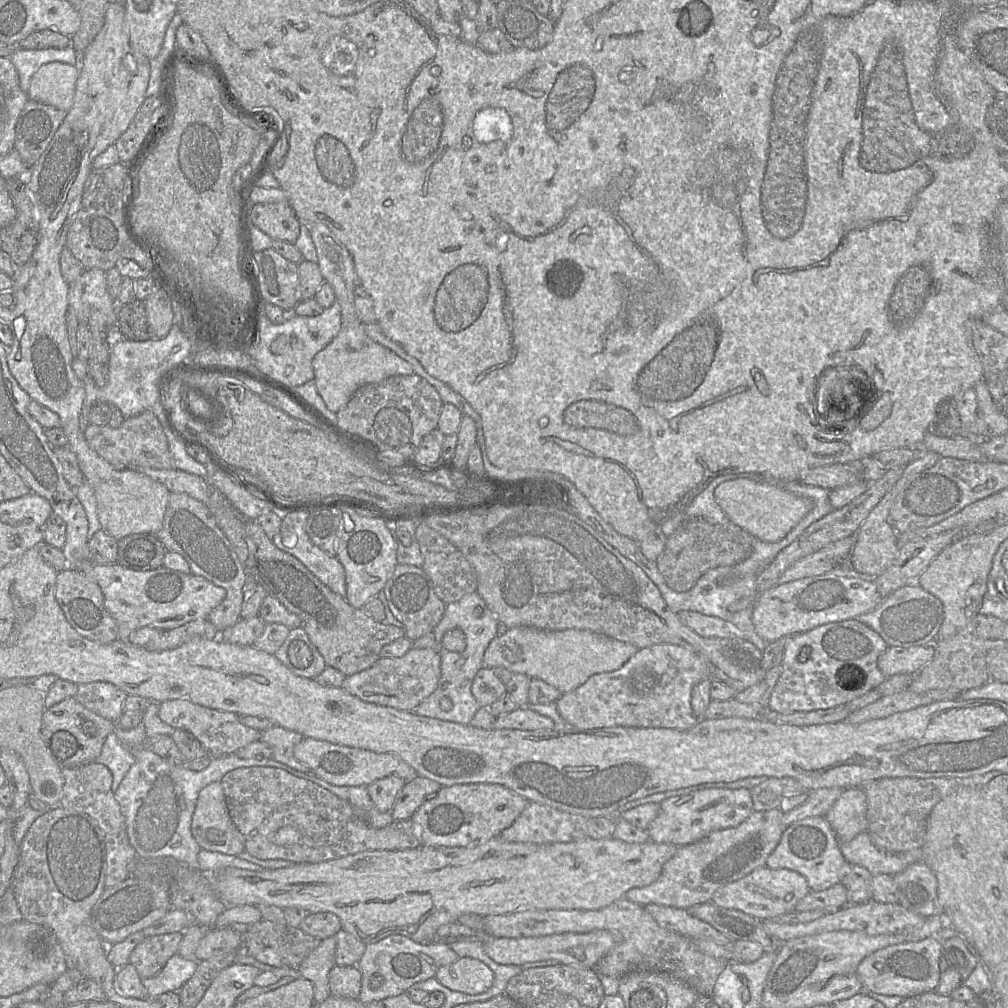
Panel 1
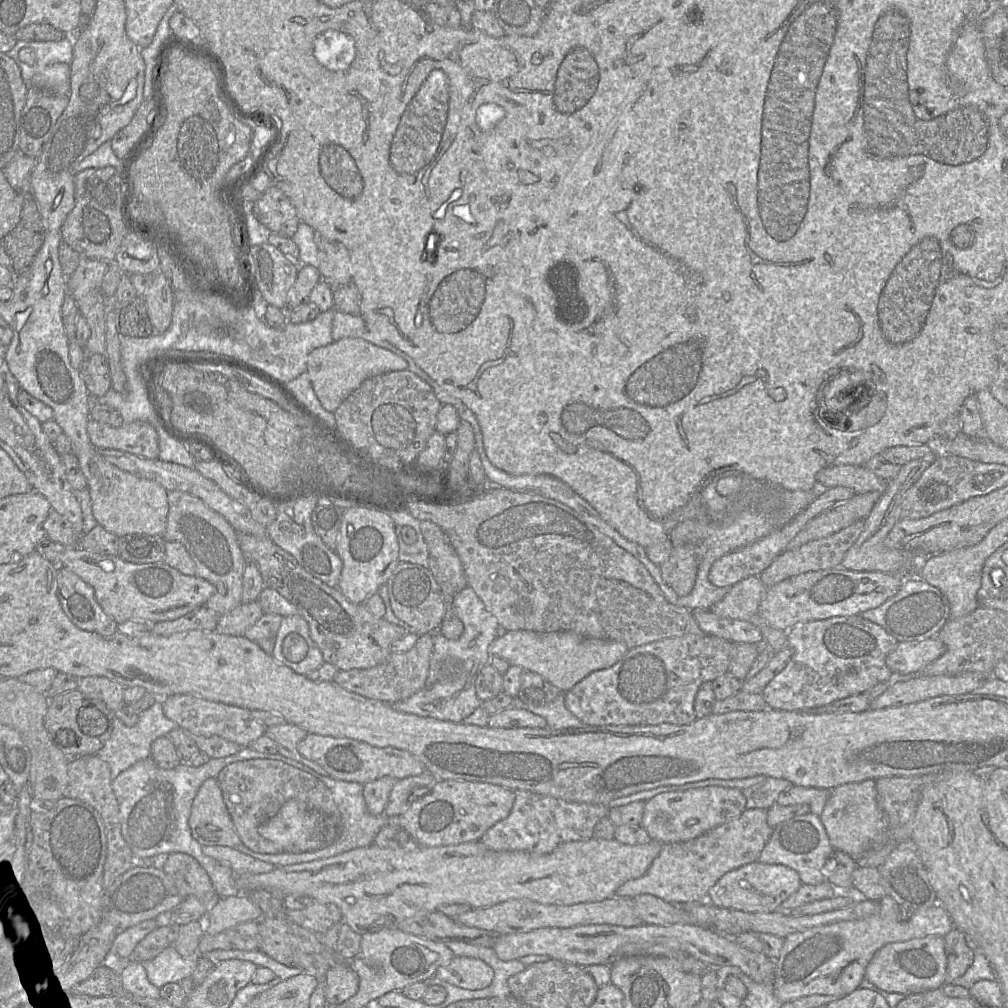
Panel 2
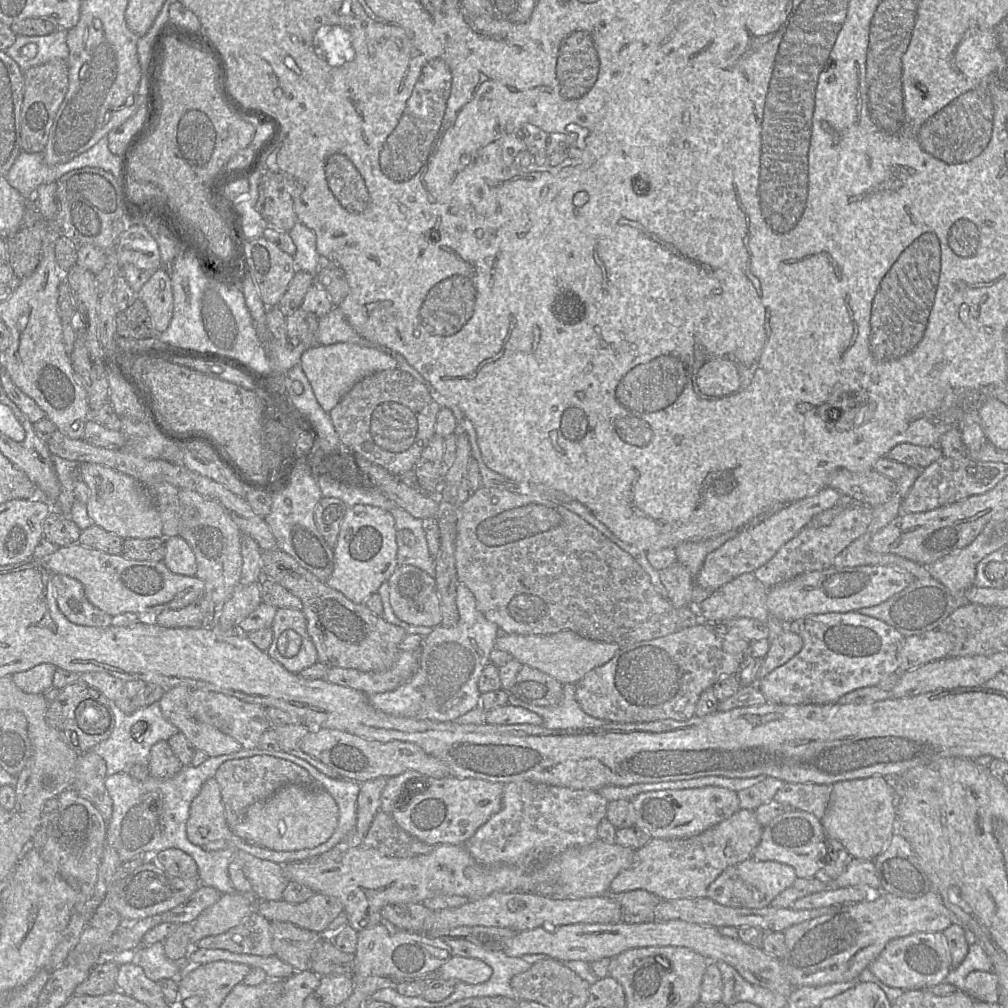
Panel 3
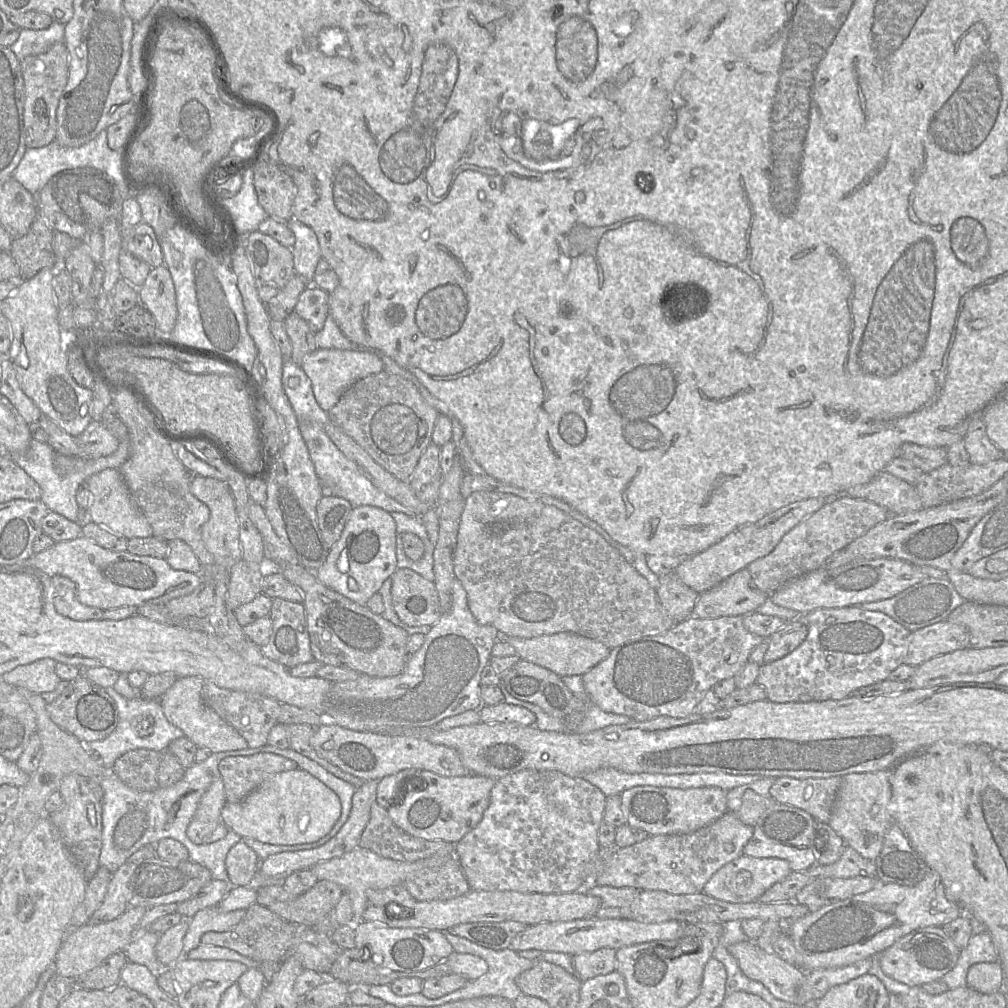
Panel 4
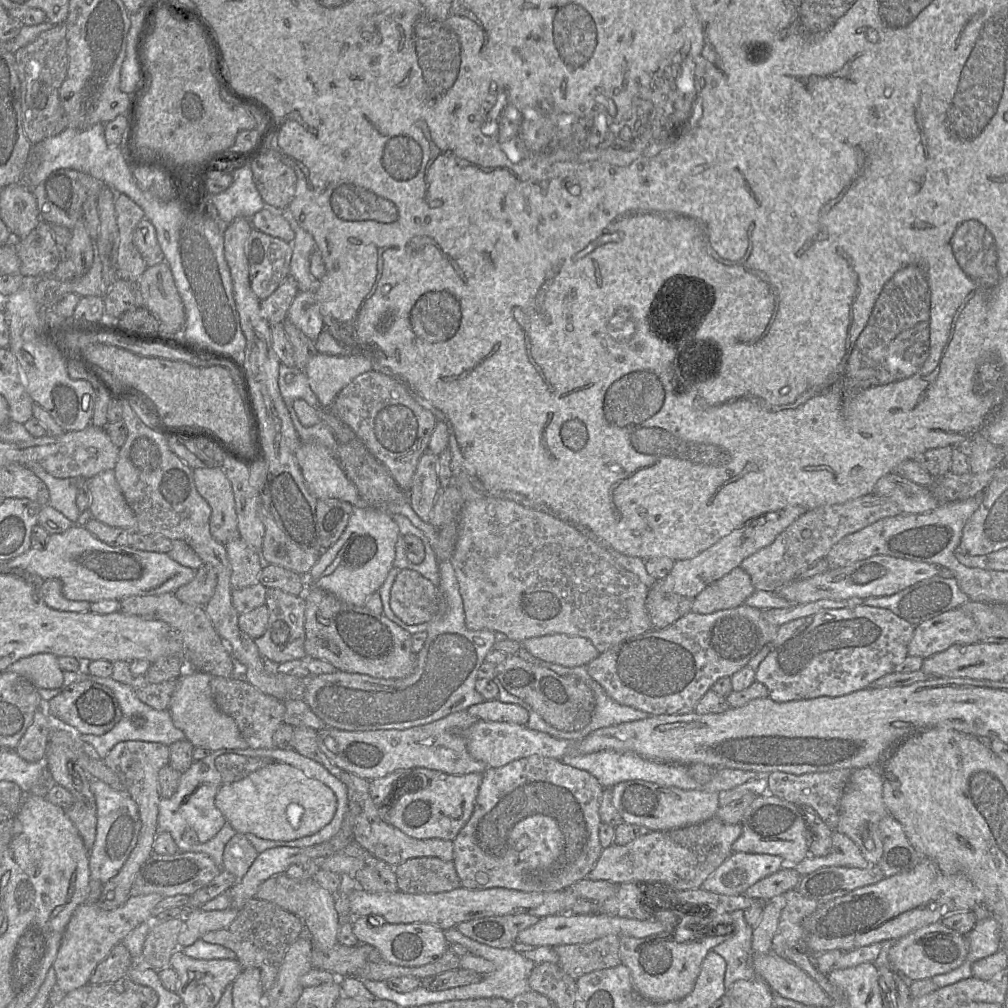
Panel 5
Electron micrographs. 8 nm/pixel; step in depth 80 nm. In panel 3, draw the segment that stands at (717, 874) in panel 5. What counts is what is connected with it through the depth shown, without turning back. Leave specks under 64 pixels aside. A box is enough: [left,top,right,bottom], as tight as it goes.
[707,859,797,908]

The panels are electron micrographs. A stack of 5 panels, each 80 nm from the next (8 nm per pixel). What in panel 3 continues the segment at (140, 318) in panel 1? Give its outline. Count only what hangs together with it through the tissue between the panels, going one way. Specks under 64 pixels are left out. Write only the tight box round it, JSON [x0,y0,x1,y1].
[116,295,155,339]

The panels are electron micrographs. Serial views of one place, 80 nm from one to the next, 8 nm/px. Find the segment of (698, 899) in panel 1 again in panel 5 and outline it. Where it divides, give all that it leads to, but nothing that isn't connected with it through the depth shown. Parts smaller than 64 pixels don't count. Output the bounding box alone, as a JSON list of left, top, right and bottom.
[587,817,741,891]

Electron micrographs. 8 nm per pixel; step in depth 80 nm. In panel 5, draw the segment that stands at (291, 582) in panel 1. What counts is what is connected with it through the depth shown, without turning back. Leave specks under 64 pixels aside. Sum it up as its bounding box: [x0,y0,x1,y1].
[304,581,417,679]

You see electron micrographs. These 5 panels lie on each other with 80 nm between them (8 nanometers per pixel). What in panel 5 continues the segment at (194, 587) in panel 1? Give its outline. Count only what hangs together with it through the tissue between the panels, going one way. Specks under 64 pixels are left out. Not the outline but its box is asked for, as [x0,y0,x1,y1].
[7,523,196,603]

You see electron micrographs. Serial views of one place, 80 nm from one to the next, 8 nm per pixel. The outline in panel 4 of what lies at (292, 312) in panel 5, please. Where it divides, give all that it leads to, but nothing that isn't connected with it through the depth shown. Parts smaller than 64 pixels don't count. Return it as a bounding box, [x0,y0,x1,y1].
[294,284,329,333]

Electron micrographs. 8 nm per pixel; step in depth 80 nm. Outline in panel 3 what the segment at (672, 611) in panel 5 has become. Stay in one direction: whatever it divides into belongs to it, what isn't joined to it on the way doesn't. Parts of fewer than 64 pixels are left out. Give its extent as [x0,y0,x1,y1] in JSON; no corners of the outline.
[659,562,694,608]

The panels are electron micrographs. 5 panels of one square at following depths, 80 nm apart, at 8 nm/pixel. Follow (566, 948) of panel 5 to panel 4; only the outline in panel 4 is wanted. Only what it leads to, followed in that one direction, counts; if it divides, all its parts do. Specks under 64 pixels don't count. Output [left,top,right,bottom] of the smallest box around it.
[572,948,616,981]

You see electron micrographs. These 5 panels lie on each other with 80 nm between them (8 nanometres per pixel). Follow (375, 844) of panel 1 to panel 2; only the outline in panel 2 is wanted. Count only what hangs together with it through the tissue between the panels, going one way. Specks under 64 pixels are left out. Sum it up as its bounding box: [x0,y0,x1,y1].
[216,758,341,853]

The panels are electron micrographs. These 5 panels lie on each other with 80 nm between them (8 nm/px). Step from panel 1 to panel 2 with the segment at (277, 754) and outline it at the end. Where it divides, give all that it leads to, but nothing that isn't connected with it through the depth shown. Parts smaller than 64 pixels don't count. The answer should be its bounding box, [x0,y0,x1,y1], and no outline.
[264,723,331,777]

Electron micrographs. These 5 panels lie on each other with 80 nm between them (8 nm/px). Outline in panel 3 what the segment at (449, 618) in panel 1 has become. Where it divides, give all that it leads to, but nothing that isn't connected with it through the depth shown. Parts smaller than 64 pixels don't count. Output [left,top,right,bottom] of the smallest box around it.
[367,582,499,722]

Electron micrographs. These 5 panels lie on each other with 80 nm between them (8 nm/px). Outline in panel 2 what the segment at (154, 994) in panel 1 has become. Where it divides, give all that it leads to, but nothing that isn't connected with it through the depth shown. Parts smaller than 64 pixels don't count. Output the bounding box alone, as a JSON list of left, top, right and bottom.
[142,946,198,988]

